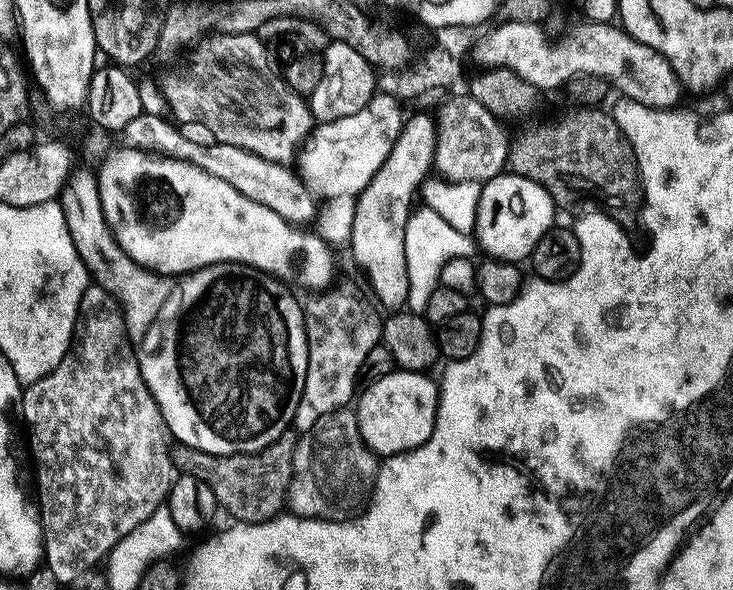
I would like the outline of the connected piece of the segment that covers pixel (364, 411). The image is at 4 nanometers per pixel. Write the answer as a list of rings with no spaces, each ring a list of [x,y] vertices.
[[[397,370],[386,374],[386,378],[378,378],[359,393],[354,404],[358,430],[368,449],[377,457],[387,458],[409,452],[430,438],[438,403],[438,384],[430,377],[423,372]]]

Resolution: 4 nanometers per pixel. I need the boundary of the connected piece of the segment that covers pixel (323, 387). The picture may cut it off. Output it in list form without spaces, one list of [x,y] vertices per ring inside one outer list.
[[[320,290],[315,294],[309,295],[312,297],[310,297],[308,301],[305,299],[302,304],[302,311],[304,314],[304,333],[306,334],[306,342],[308,343],[308,365],[306,366],[306,382],[304,383],[304,389],[302,390],[302,398],[298,402],[298,410],[292,419],[295,431],[300,434],[310,431],[310,429],[312,429],[314,426],[314,422],[318,422],[318,418],[322,418],[322,414],[330,414],[334,410],[338,410],[339,408],[351,405],[353,403],[354,397],[358,392],[358,387],[356,388],[356,384],[358,385],[358,381],[360,380],[360,367],[362,366],[362,362],[366,362],[366,354],[370,354],[370,350],[374,350],[374,346],[381,343],[382,340],[382,316],[379,316],[381,313],[377,311],[375,307],[372,309],[370,305],[363,304],[363,302],[360,301],[359,298],[356,297],[352,292],[324,291],[328,290]]]

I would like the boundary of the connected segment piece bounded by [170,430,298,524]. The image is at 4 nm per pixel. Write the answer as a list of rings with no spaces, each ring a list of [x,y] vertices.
[[[295,431],[284,432],[270,446],[257,452],[235,452],[219,456],[194,450],[190,446],[177,443],[171,449],[172,467],[177,473],[198,478],[214,494],[217,505],[242,524],[261,524],[275,520],[281,515],[286,504],[288,487],[292,481],[292,463],[298,439]]]

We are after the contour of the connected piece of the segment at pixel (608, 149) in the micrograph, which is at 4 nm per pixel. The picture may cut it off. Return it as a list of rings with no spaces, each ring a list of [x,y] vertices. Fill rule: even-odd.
[[[600,108],[568,111],[572,112],[561,120],[528,128],[511,141],[508,149],[511,171],[541,184],[557,206],[593,200],[596,203],[593,205],[607,210],[617,224],[627,225],[627,220],[642,212],[642,181],[632,141],[607,111]]]

